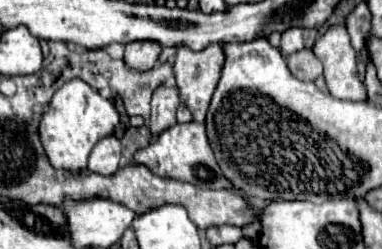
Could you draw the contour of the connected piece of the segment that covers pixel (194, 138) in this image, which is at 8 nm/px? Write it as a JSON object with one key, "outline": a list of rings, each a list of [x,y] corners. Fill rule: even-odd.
{"outline":[[[195,121],[175,123],[173,127],[163,131],[155,143],[151,143],[145,149],[139,149],[135,153],[133,161],[147,165],[153,173],[157,173],[161,177],[187,181],[187,183],[201,187],[201,189],[227,189],[227,191],[233,191],[233,193],[245,197],[245,193],[241,193],[241,189],[237,189],[231,181],[225,181],[225,177],[221,177],[221,169],[213,157],[213,149],[207,141],[207,133],[205,133],[203,123],[195,123]]]}

